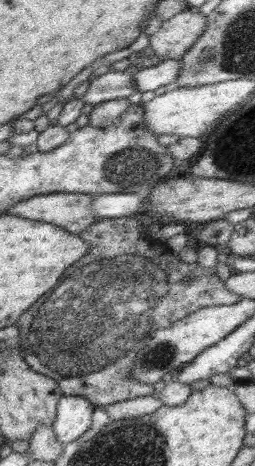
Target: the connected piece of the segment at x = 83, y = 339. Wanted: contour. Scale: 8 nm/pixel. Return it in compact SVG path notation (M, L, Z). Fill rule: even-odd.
M125 216L118 218L101 218L97 219L89 227L80 231L78 235L84 242L88 243L87 253L85 257L79 259L77 263L73 263L71 267L67 267L67 271L61 275L57 287L51 293L45 293L43 297L37 299L37 303L23 313L23 317L17 319L17 327L19 327L19 350L21 351L22 358L27 362L27 365L35 372L45 377L53 379L64 395L83 397L94 407L104 408L107 405L125 401L127 399L135 399L142 396L151 396L153 394L153 385L146 383L137 383L128 377L128 371L132 366L132 361L140 348L147 344L147 340L157 329L170 327L175 321L194 313L198 309L211 306L225 306L239 301L239 295L233 295L224 289L224 283L220 281L212 269L205 269L200 267L197 263L183 263L177 256L173 255L166 247L166 244L159 242L150 236L141 235L143 230L140 219L135 217ZM187 275L193 275L191 282L187 283L184 279Z

